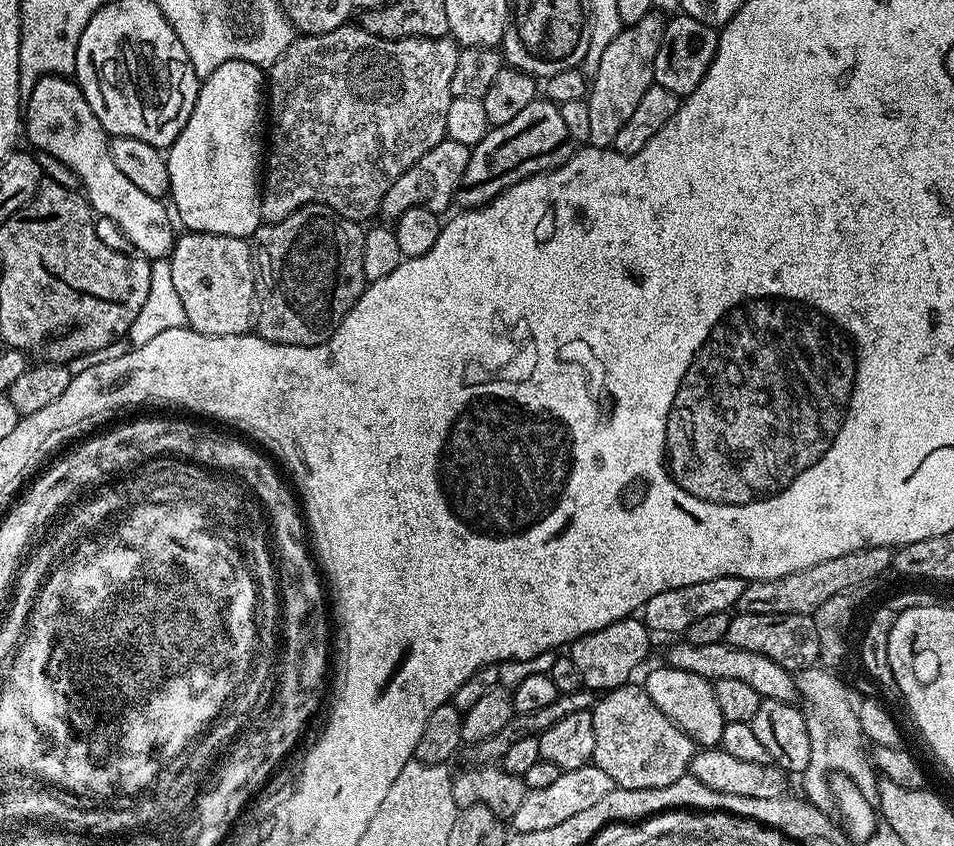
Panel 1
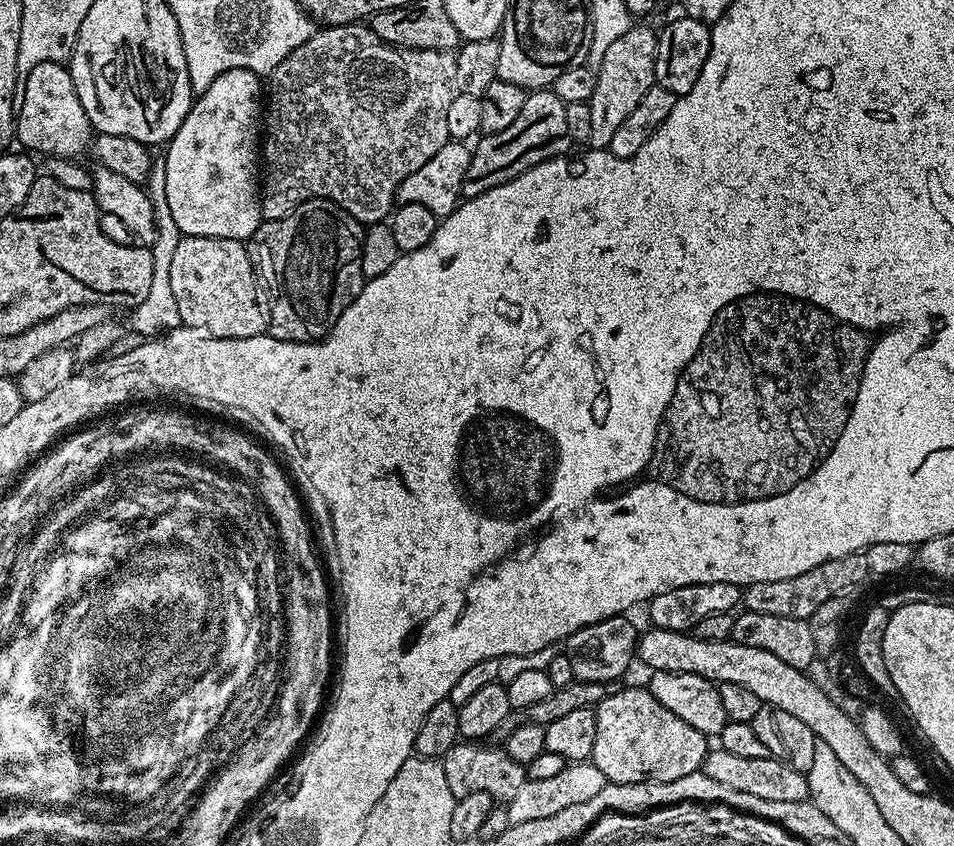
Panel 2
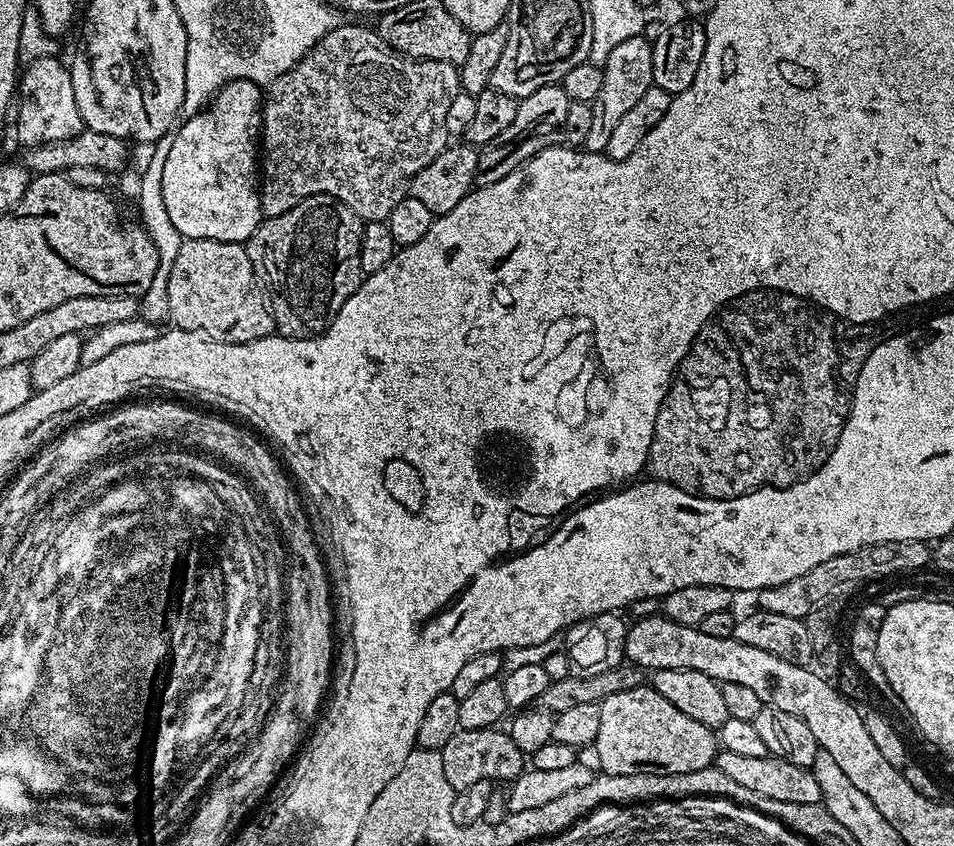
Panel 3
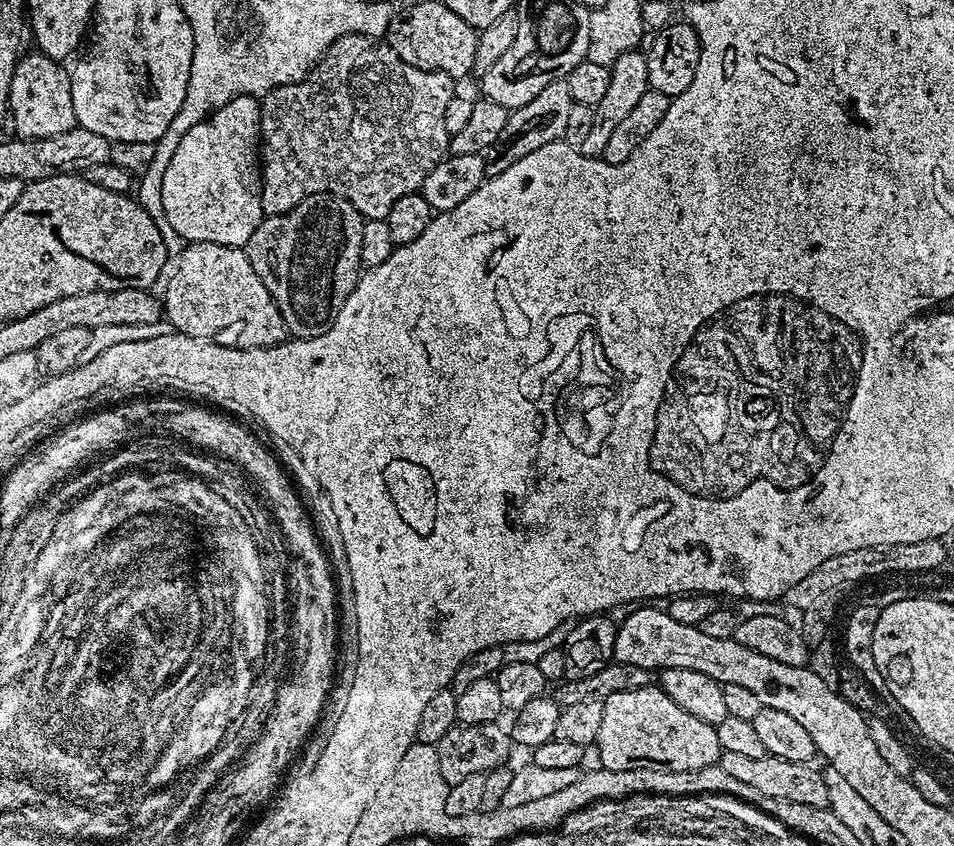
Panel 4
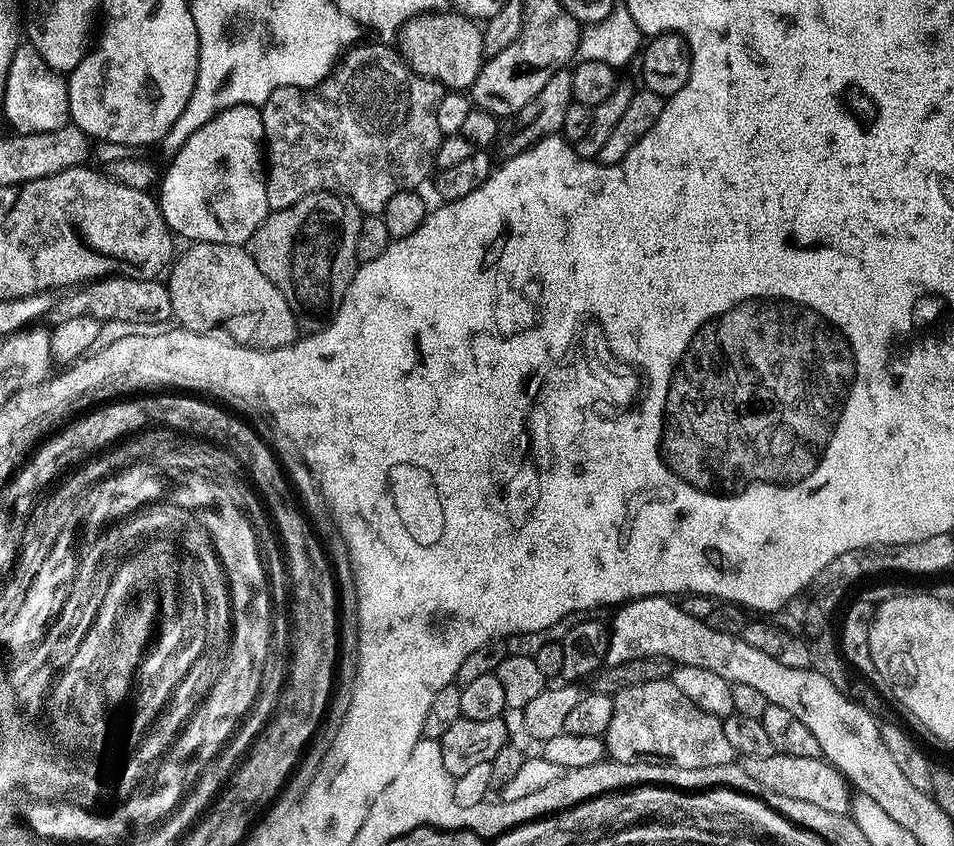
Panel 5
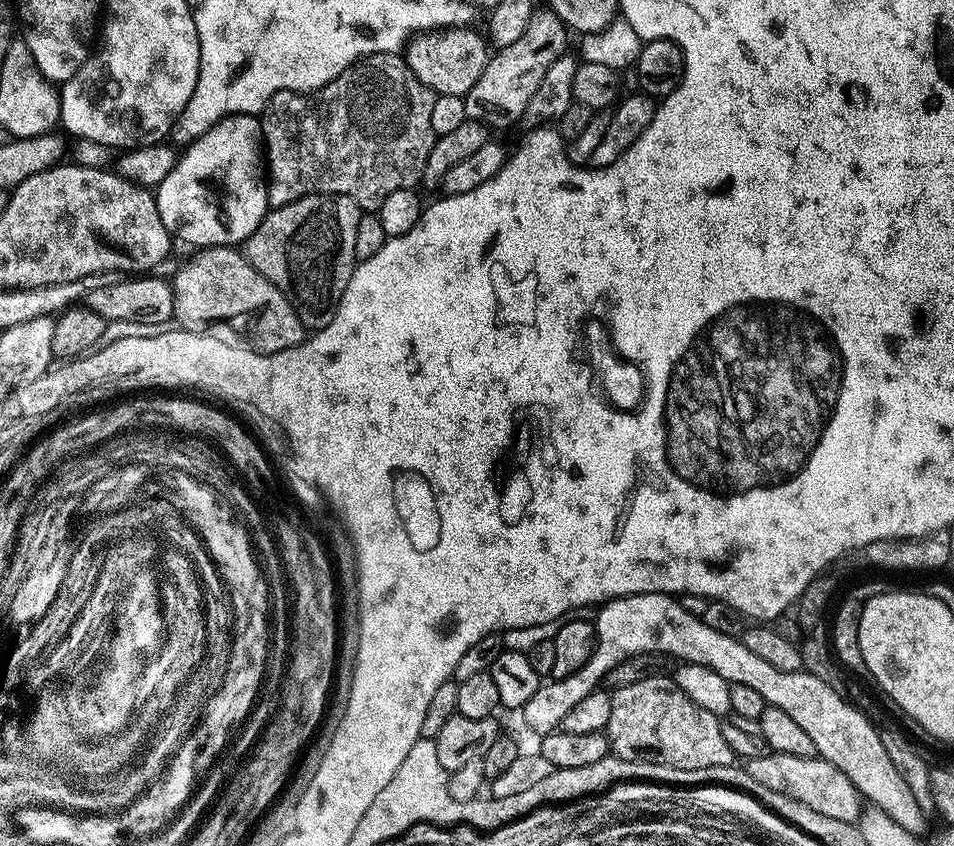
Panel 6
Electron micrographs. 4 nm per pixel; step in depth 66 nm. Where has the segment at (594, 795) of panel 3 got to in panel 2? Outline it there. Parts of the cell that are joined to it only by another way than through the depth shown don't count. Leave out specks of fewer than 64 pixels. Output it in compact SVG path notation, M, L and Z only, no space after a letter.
M703 770L690 774L686 778L674 778L674 782L638 782L637 784L610 784L607 783L605 788L599 791L598 796L606 798L606 806L604 809L609 812L620 812L623 810L625 813L643 814L657 808L670 807L673 804L684 804L686 802L694 804L705 805L724 805L726 807L735 808L739 812L748 813L750 816L759 816L766 820L764 812L764 804L770 802L767 798L757 798L754 794L742 794L742 790L730 790L730 786L719 783L717 779L710 778Z

